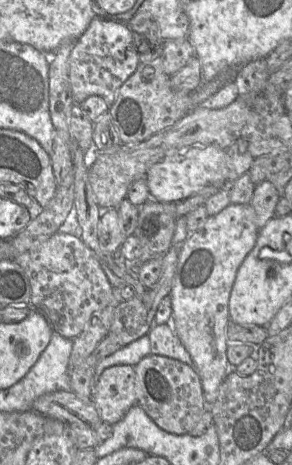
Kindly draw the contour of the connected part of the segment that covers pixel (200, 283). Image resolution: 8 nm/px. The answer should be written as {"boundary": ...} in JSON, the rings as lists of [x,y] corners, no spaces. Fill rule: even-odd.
{"boundary":[[[230,203],[216,215],[209,216],[204,225],[190,233],[187,239],[178,247],[179,257],[170,292],[171,323],[173,330],[189,352],[195,368],[201,378],[204,398],[207,406],[211,406],[217,396],[221,383],[232,368],[227,359],[228,341],[225,329],[230,321],[229,298],[237,275],[237,271],[254,248],[259,228],[256,224],[255,211],[249,204]]]}

